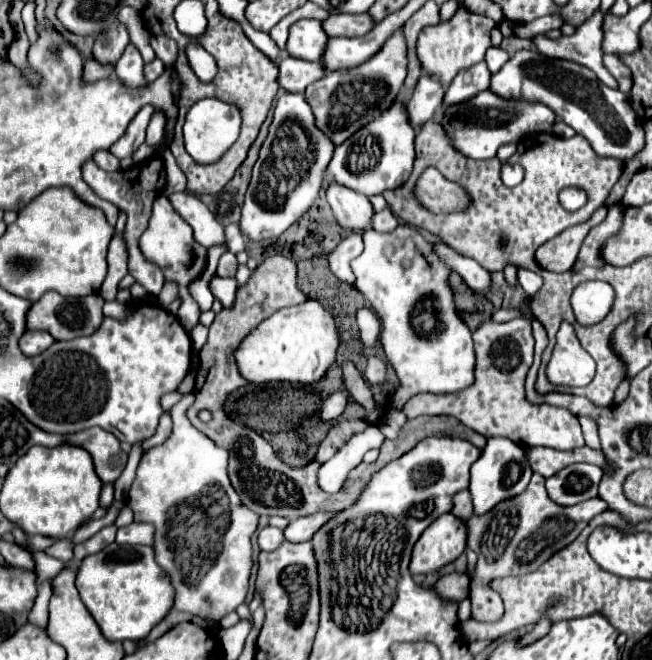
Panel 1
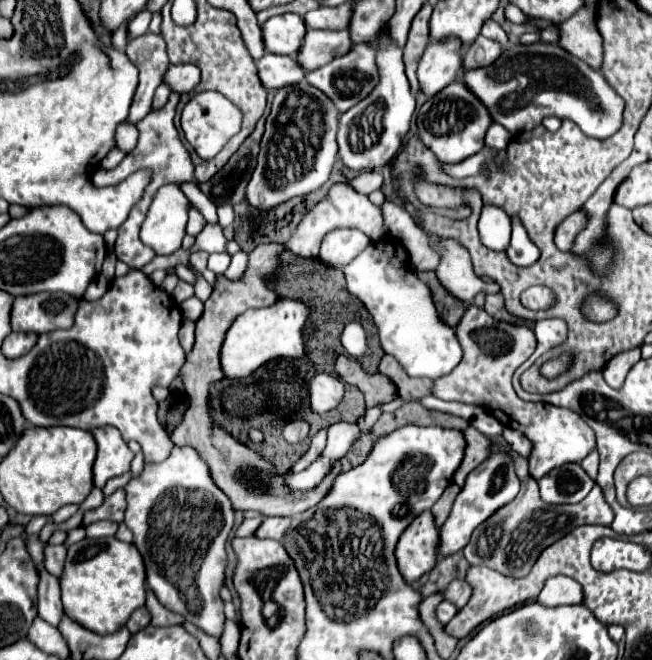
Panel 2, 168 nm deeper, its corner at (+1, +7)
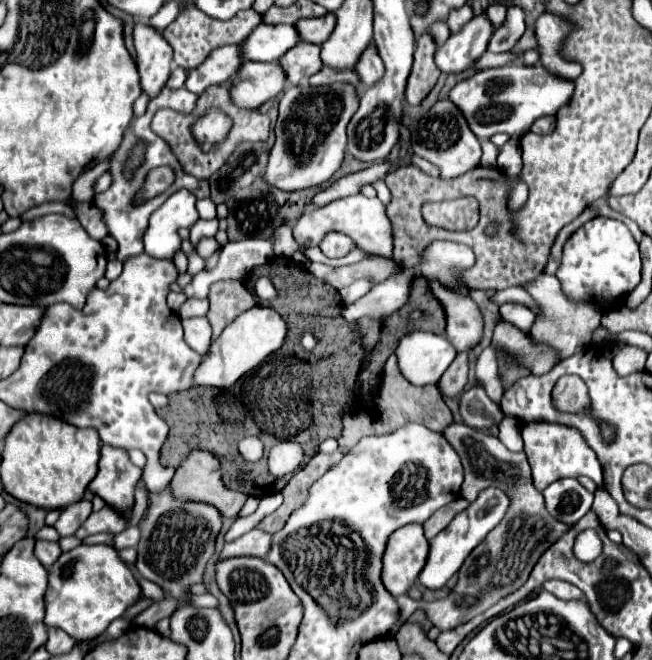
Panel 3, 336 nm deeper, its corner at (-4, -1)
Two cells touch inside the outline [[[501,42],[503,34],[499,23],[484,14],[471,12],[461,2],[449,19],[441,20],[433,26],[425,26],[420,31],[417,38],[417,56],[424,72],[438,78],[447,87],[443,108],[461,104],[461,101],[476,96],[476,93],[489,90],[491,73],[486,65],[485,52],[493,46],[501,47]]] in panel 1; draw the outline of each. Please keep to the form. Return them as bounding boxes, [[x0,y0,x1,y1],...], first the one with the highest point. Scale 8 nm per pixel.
[[417,2,503,87],[443,61,491,108]]

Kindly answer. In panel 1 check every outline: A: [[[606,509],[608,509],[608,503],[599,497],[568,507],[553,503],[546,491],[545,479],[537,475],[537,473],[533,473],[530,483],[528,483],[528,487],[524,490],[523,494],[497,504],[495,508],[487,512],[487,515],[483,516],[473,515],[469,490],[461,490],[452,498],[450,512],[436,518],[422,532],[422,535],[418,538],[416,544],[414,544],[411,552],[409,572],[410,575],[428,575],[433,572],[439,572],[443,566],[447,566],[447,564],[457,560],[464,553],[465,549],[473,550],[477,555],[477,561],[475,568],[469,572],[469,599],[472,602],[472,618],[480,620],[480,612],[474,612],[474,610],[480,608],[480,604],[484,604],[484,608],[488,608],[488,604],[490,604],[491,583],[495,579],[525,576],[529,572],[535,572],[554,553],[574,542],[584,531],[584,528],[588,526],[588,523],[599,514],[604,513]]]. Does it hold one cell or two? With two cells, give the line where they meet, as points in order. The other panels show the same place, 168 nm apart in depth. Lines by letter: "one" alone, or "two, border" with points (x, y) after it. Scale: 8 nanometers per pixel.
A: two, border (449, 513), (452, 513), (464, 528), (467, 548)

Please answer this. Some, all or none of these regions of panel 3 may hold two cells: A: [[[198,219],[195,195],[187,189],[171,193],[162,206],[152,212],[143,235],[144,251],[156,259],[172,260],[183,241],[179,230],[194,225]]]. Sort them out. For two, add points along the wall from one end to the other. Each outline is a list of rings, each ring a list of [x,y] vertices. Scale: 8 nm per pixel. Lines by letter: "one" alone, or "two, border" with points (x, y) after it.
A: one

